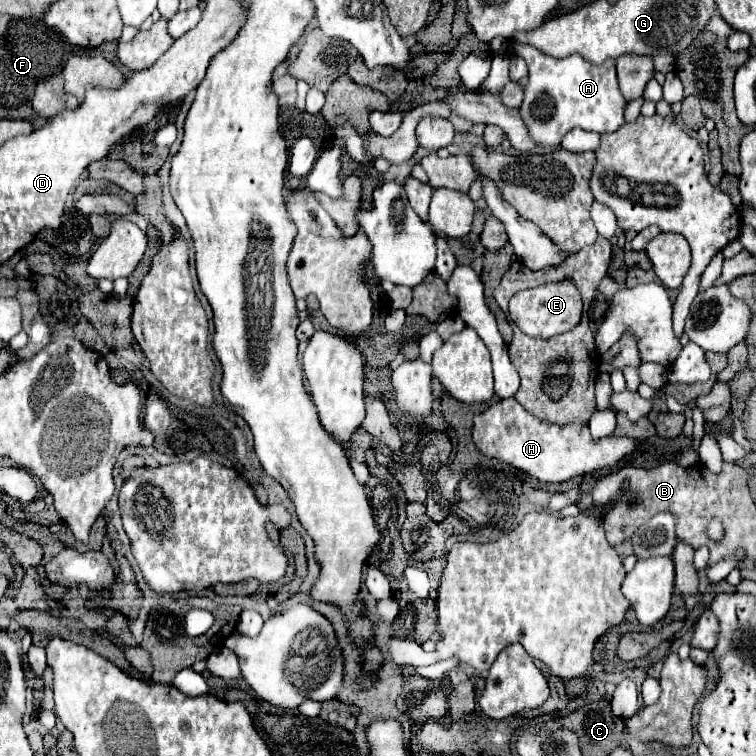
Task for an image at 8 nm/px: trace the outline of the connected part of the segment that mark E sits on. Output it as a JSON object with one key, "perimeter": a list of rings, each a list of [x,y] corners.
{"perimeter":[[[568,280],[536,286],[532,290],[522,290],[510,300],[510,316],[512,316],[514,324],[528,336],[550,338],[550,336],[568,332],[580,322],[580,314],[582,314],[580,294],[578,294],[576,286]]]}

